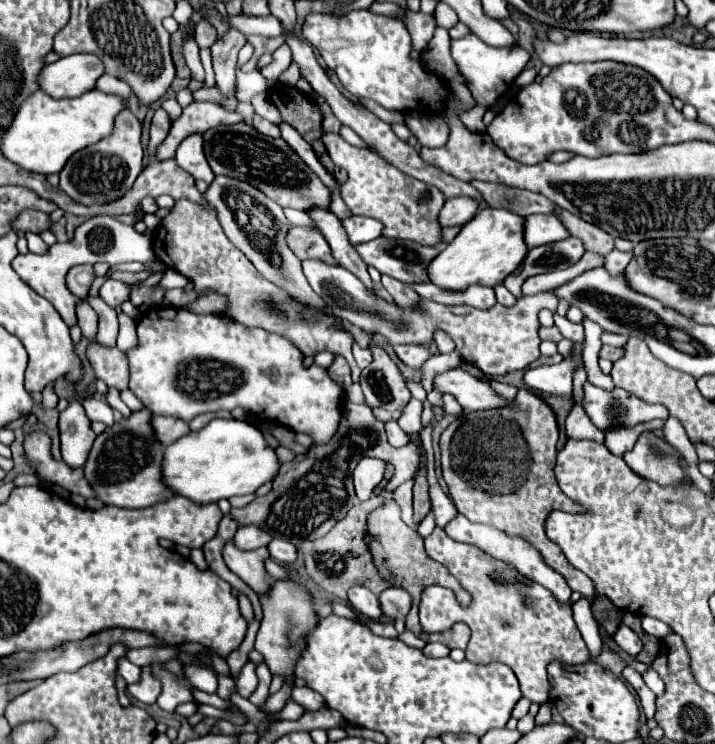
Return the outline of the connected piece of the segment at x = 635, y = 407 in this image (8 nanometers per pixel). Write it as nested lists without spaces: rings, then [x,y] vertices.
[[[591,382],[583,384],[583,410],[601,430],[609,426],[633,426],[653,418],[667,420],[669,412],[661,404],[645,404],[631,392],[615,388],[613,392],[601,390]]]

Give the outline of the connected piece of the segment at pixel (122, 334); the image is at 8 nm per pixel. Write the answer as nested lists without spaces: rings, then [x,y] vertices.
[[[119,312],[119,338],[117,338],[117,348],[127,352],[137,344],[137,334],[135,334],[135,320],[129,318],[125,312]]]

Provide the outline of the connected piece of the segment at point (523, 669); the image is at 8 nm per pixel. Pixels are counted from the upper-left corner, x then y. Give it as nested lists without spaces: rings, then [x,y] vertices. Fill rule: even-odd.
[[[435,528],[433,534],[425,538],[425,552],[437,560],[439,564],[443,564],[459,582],[461,586],[473,594],[473,604],[469,608],[461,608],[455,600],[453,590],[443,588],[443,586],[429,586],[421,592],[421,602],[419,602],[419,622],[421,628],[427,634],[433,632],[445,632],[449,630],[453,624],[457,622],[465,622],[471,628],[471,640],[467,646],[467,660],[487,660],[487,662],[477,662],[477,664],[489,664],[489,662],[501,662],[507,664],[519,684],[521,684],[521,692],[525,698],[529,698],[531,702],[545,702],[549,698],[549,682],[547,682],[547,666],[555,660],[563,662],[563,664],[583,664],[589,658],[589,650],[581,638],[581,632],[575,626],[575,620],[571,616],[571,608],[569,606],[561,606],[555,596],[543,588],[541,584],[529,582],[525,576],[521,576],[521,572],[511,566],[509,562],[497,560],[491,554],[483,552],[481,548],[473,546],[473,544],[465,544],[465,542],[457,542],[451,540],[443,529]]]

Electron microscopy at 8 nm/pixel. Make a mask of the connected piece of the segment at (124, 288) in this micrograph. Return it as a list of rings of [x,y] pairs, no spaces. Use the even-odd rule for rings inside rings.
[[[107,278],[105,284],[103,284],[101,290],[99,290],[99,296],[101,296],[111,308],[117,308],[117,306],[121,306],[123,300],[129,298],[129,286],[123,284],[123,282],[117,282],[117,280],[113,280],[113,278]]]

